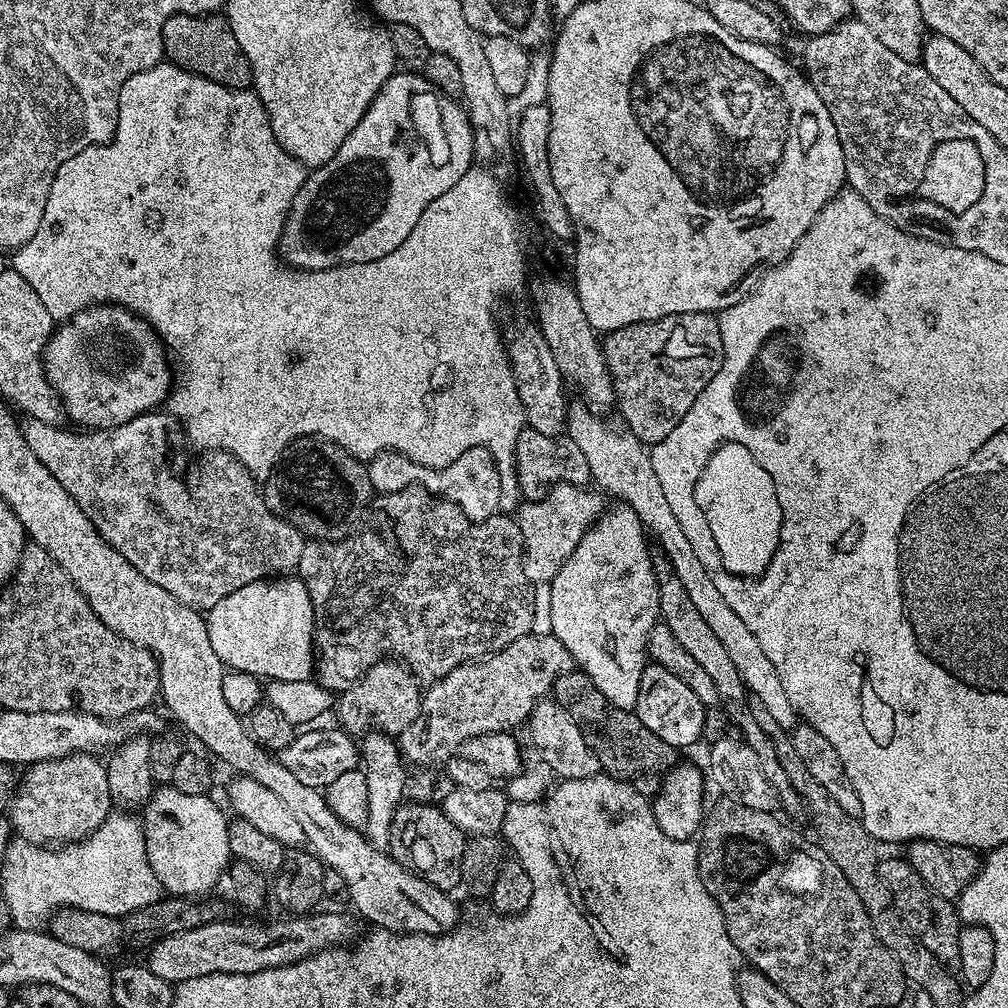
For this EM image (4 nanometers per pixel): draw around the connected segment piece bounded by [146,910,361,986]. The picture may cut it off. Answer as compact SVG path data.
M320 911L292 914L284 918L288 920L276 920L273 924L235 924L232 920L221 918L194 930L182 930L151 945L152 953L146 959L146 967L158 974L158 978L175 986L190 978L202 978L219 972L254 974L267 968L286 966L313 956L315 952L351 945L361 935L355 915Z

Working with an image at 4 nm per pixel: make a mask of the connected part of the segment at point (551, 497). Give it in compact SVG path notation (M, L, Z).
M556 484L540 500L529 500L518 508L518 523L524 539L524 569L526 578L534 586L547 585L562 570L566 558L574 554L578 542L595 524L602 511L595 491L587 492L579 484Z

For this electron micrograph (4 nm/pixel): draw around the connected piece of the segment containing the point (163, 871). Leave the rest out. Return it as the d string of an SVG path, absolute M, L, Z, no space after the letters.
M160 786L142 809L148 861L167 895L207 897L211 893L208 891L225 875L232 856L228 841L229 817L224 816L225 809L220 809L212 799L211 795L187 796L177 788Z

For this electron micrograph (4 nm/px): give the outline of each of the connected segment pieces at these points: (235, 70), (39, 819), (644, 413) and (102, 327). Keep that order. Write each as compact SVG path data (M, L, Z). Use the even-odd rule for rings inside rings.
M174 14L168 19L166 26L162 26L160 37L164 47L164 60L167 63L177 64L182 70L206 78L210 82L218 82L219 88L253 87L250 62L242 46L238 46L238 38L234 38L234 30L230 30L223 15Z
M73 752L66 758L39 760L25 772L10 805L11 831L19 839L45 846L74 844L98 830L113 811L108 769L95 755Z
M711 312L670 314L661 320L622 326L603 337L602 347L612 389L616 392L615 403L618 408L620 404L620 412L624 415L623 423L645 446L662 442L662 438L666 438L682 418L686 418L686 410L694 406L698 394L702 394L710 378L718 374L718 366L722 366L724 357L720 321Z
M109 302L83 308L63 321L44 347L42 363L46 378L60 398L63 415L67 419L69 416L76 423L73 425L81 429L99 430L122 426L143 412L159 409L167 401L174 387L174 372L172 376L164 352L165 345L147 320L137 316L135 311Z

